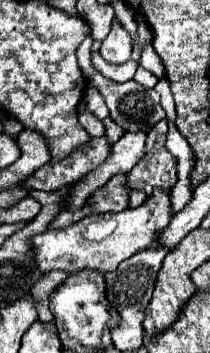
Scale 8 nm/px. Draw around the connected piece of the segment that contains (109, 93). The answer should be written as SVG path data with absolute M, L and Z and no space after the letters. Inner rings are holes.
M88 35L86 41L78 47L78 65L80 65L80 69L82 69L82 73L84 73L86 81L88 81L88 85L94 85L102 93L102 97L104 97L108 109L110 109L112 121L118 123L124 131L134 131L134 133L142 131L142 133L148 133L158 121L162 121L166 117L166 113L160 107L160 95L154 89L146 89L146 87L138 85L136 81L114 83L108 77L104 77L100 71L94 69L92 61L90 61L90 47L92 47L92 39Z

